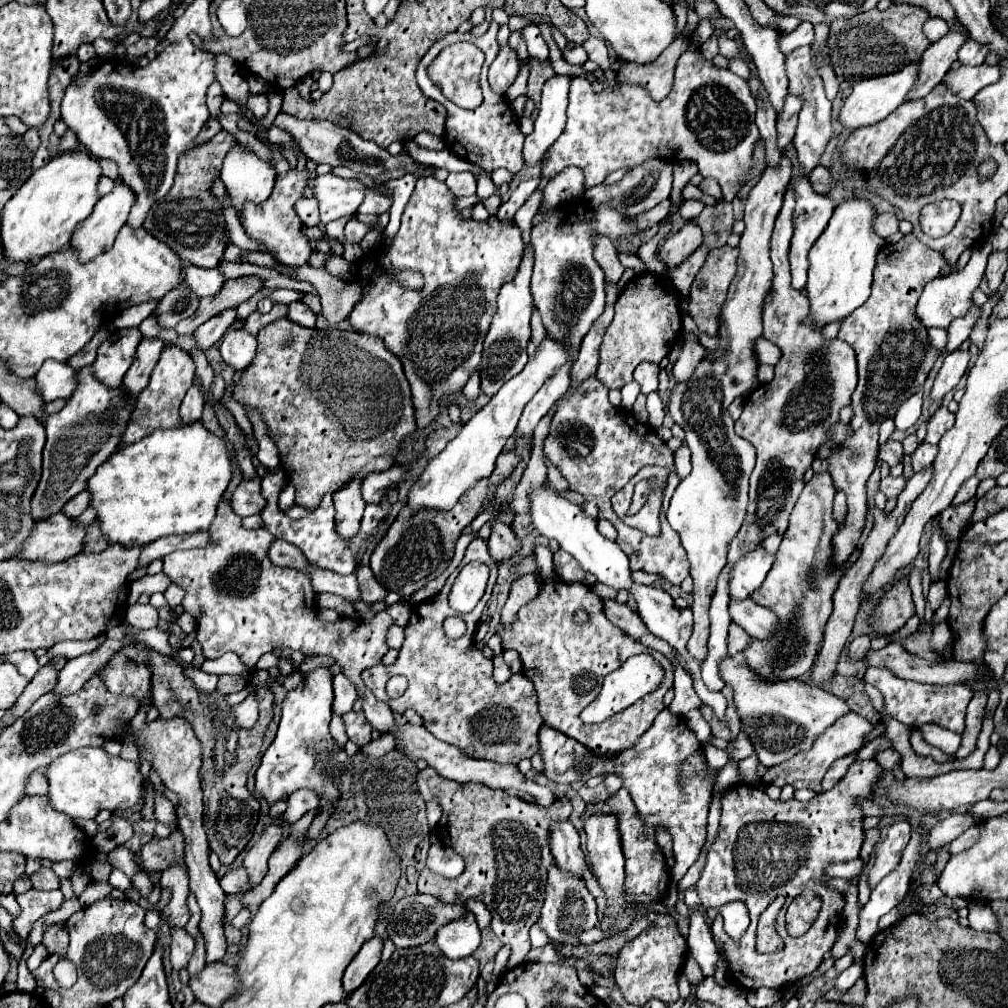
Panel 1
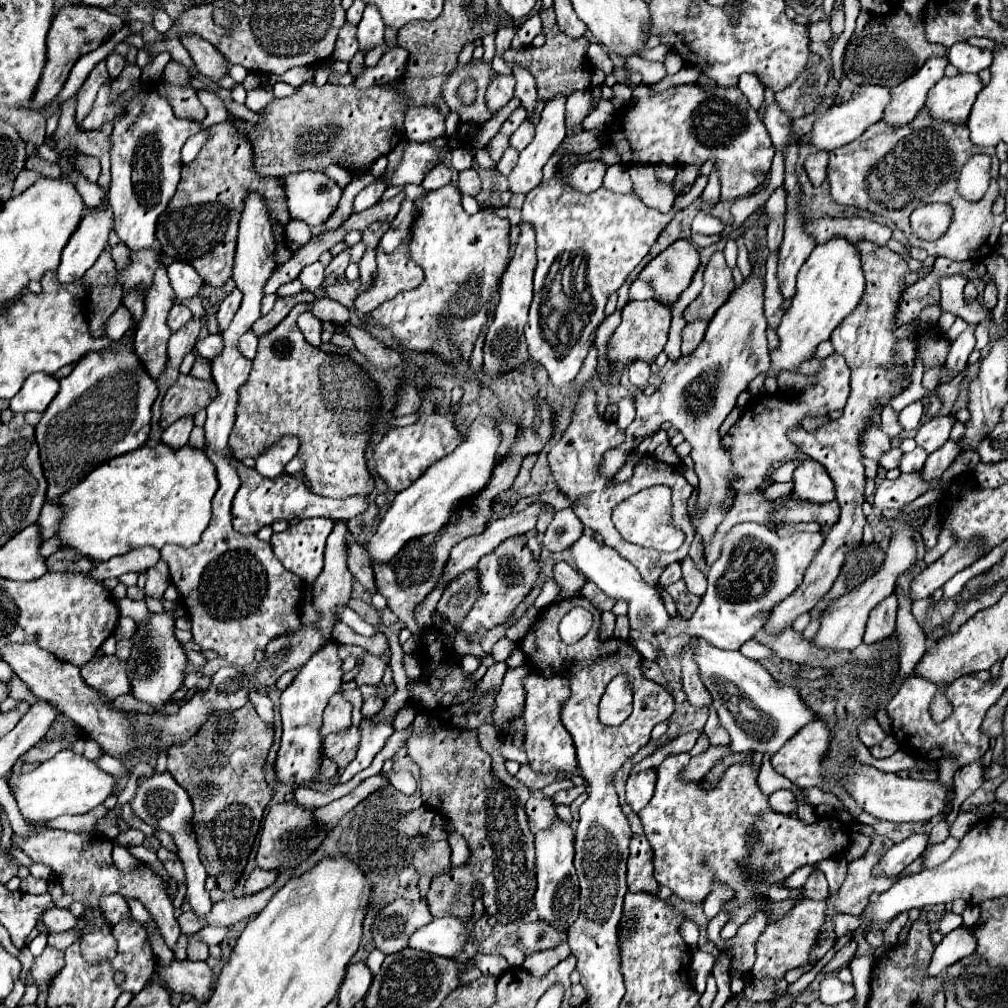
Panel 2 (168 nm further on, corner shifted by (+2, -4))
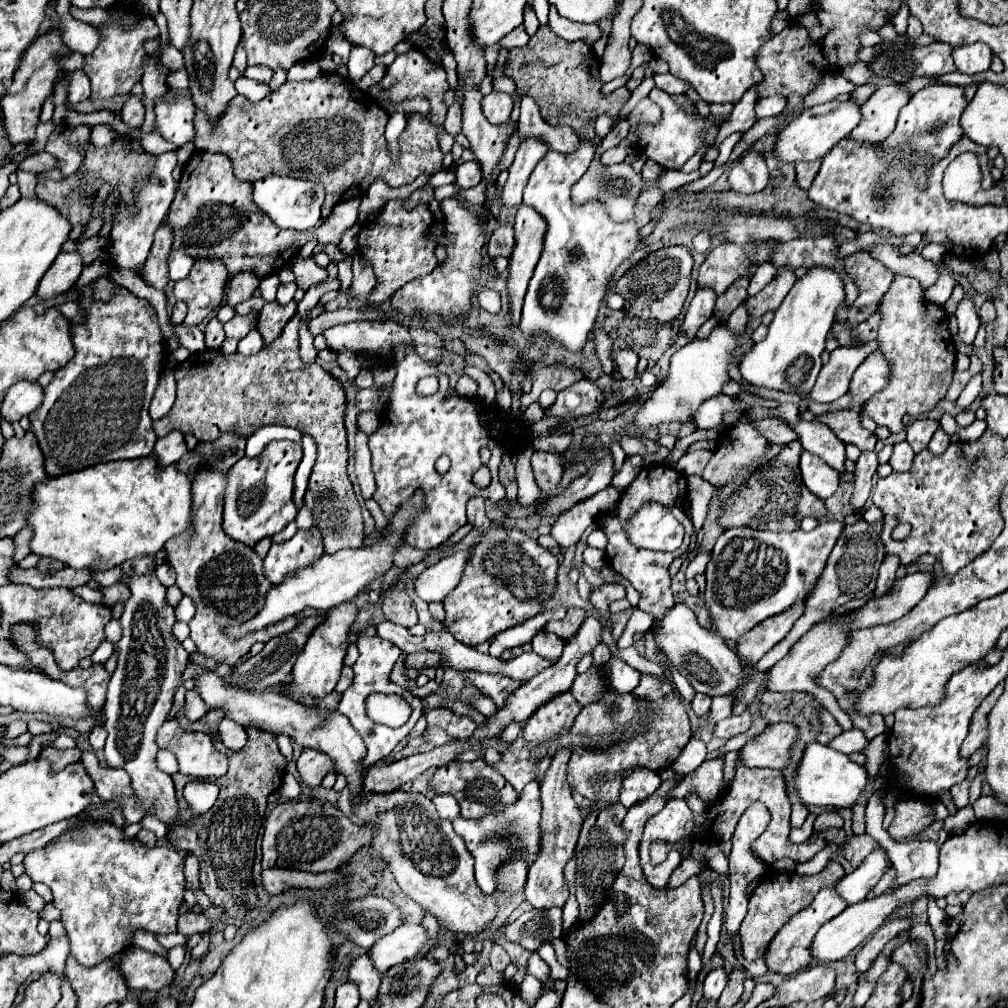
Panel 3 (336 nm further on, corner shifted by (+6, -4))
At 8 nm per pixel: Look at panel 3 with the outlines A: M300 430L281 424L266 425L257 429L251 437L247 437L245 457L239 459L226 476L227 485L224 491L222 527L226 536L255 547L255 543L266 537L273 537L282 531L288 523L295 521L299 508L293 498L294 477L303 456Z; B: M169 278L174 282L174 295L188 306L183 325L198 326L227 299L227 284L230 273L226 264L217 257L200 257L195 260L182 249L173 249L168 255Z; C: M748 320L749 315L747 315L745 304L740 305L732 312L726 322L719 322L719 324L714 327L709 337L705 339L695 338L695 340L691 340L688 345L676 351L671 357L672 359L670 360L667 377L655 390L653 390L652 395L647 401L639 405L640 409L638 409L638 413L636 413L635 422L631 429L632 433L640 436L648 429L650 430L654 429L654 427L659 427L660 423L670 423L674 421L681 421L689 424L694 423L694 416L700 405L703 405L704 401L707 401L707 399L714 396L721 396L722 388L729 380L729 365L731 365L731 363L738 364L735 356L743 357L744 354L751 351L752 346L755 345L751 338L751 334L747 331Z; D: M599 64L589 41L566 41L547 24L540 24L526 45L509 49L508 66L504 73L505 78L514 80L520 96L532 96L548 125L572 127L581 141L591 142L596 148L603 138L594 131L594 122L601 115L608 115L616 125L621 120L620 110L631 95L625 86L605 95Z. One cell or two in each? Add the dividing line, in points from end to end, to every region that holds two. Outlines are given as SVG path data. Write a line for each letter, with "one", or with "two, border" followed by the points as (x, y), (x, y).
A: two, border (300, 442), (288, 439), (275, 439), (257, 456), (245, 456)
B: two, border (195, 260), (187, 274), (174, 282)
C: two, border (725, 322), (725, 325), (737, 335), (746, 331)
D: one

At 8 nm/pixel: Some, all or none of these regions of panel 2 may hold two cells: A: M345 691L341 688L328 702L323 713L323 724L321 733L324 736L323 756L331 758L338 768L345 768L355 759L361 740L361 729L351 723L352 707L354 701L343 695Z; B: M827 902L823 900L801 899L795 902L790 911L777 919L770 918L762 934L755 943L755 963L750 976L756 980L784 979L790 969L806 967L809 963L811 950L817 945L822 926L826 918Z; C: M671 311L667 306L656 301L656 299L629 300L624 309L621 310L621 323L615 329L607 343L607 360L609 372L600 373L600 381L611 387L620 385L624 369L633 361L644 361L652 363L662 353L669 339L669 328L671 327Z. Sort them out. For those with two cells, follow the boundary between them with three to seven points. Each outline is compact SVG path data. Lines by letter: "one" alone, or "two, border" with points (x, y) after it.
A: two, border (352, 725), (343, 730), (330, 732), (324, 736)
B: one
C: one

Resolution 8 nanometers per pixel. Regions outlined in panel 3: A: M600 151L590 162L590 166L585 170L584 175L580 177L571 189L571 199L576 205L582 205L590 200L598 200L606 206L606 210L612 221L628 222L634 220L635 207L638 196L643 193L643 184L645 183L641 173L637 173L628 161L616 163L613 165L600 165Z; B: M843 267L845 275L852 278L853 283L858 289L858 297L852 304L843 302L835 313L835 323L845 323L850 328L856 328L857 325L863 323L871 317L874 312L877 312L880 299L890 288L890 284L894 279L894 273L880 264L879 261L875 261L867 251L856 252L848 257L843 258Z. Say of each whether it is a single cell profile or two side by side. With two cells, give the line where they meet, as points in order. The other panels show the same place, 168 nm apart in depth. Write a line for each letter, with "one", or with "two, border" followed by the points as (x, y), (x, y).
A: one
B: one

